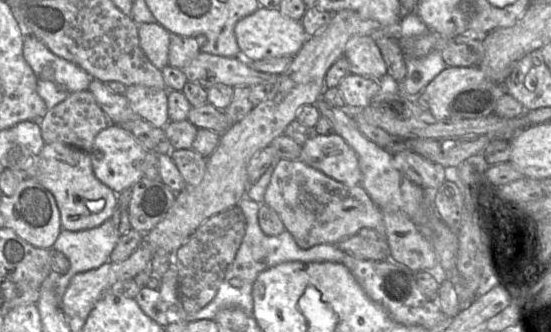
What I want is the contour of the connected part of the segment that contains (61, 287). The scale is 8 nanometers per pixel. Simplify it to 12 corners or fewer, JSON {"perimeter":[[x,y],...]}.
{"perimeter":[[111,219],[62,229],[53,248],[68,258],[56,276],[61,299],[72,277],[106,263],[120,237]]}

